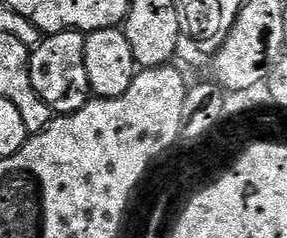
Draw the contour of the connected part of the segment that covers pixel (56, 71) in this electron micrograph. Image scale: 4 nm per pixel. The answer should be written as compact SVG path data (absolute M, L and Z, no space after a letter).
M62 31L56 35L47 35L40 38L38 42L30 48L27 68L29 69L29 81L33 83L33 89L37 97L50 107L56 116L68 115L77 109L85 106L91 95L89 77L85 77L85 35L82 31Z

